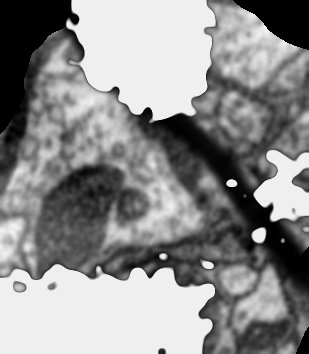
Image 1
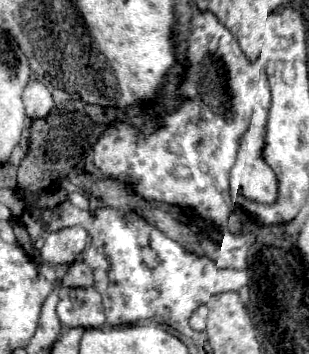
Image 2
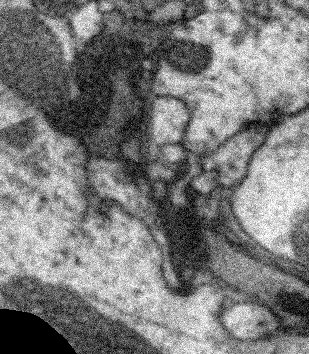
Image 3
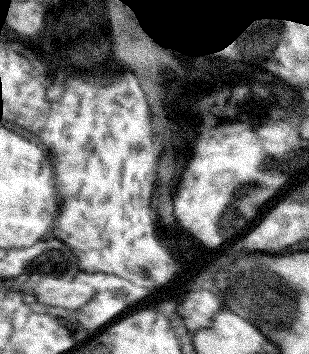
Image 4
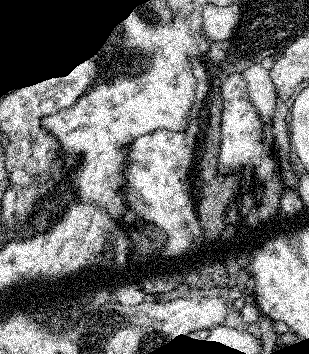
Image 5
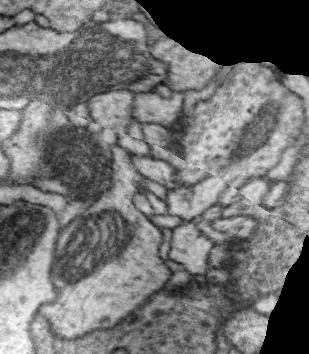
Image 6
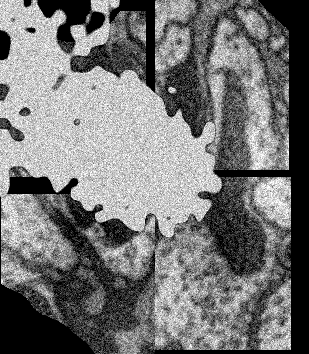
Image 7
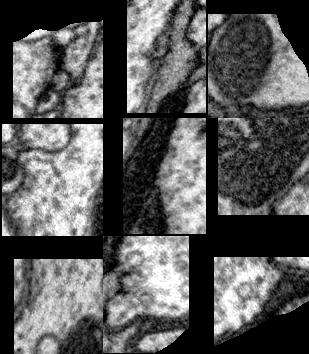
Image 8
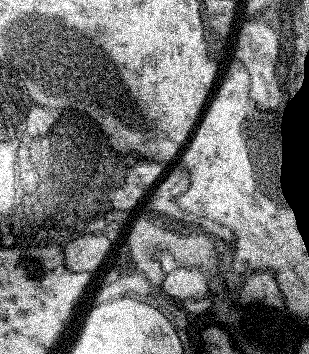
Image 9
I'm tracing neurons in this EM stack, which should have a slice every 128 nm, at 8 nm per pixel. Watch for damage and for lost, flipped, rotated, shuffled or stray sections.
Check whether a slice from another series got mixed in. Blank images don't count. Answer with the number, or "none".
6

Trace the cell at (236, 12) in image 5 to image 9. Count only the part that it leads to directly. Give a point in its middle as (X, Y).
(262, 290)

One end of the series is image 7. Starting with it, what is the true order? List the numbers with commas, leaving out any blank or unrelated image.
7, 4, 8, 1, 2, 5, 9, 3

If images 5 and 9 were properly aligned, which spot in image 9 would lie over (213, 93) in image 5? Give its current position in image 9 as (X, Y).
(207, 238)

